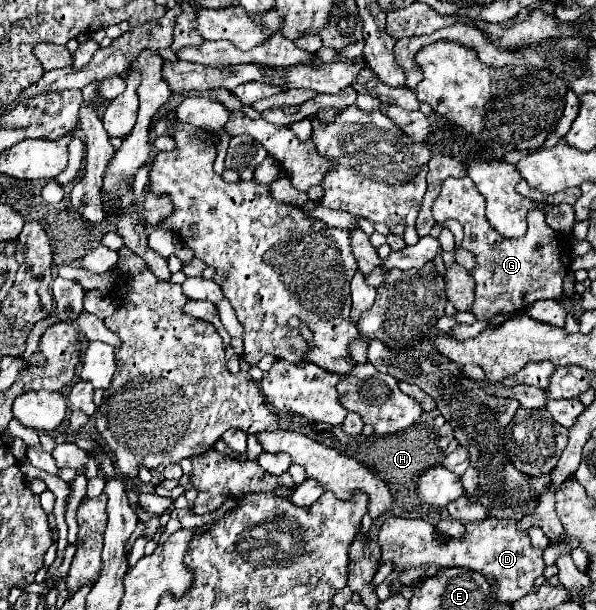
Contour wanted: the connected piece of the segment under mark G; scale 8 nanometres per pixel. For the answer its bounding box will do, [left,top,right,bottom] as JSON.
[432,177,572,323]

